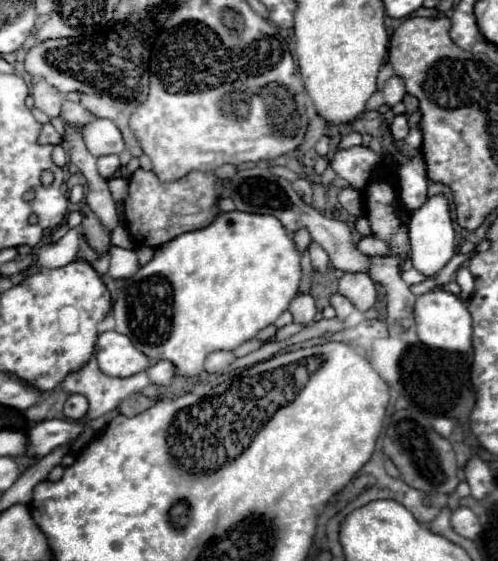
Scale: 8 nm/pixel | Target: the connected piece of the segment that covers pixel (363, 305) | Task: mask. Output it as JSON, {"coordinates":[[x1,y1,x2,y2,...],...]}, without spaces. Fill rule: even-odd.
{"coordinates":[[361,272,343,274,343,278,339,280,339,286,337,286,337,294,345,296,361,312,369,310,377,300,375,282,367,274,361,274]]}

